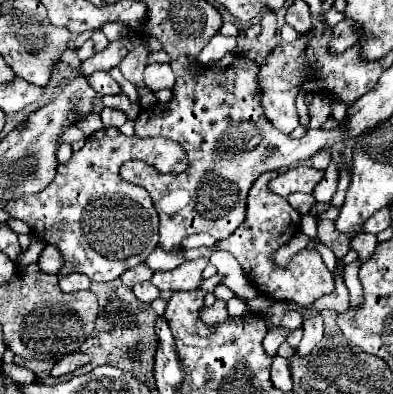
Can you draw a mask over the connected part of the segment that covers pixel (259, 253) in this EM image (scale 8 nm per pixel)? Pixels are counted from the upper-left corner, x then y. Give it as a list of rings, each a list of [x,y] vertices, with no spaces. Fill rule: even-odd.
[[[266,172],[262,174],[256,184],[252,184],[250,194],[248,194],[248,206],[246,206],[246,220],[236,232],[228,238],[218,242],[212,248],[194,248],[186,250],[188,260],[200,258],[200,256],[210,256],[214,250],[226,250],[236,256],[240,262],[246,278],[250,284],[264,296],[270,296],[274,300],[294,300],[298,304],[314,304],[320,296],[328,294],[332,288],[332,272],[326,268],[322,262],[320,254],[312,248],[300,250],[288,264],[288,268],[276,268],[272,260],[272,252],[276,248],[284,246],[296,232],[300,232],[300,214],[288,204],[288,200],[280,200],[270,188],[268,182],[276,176],[278,172]]]

